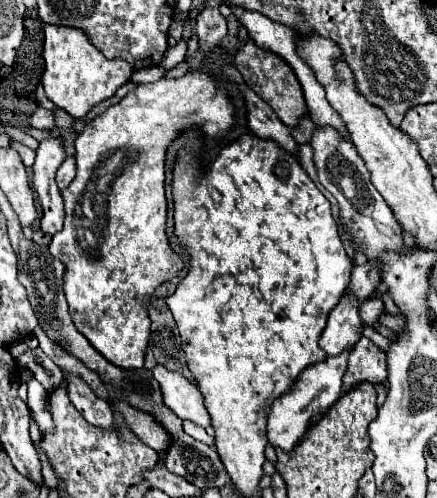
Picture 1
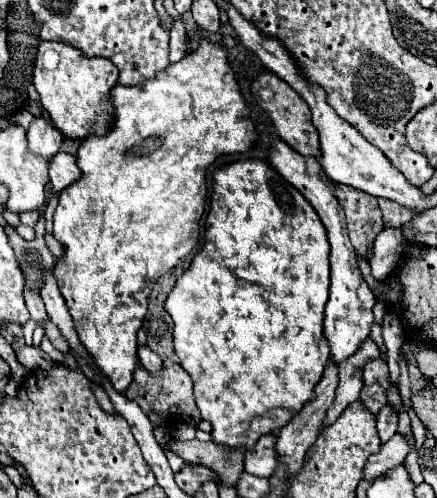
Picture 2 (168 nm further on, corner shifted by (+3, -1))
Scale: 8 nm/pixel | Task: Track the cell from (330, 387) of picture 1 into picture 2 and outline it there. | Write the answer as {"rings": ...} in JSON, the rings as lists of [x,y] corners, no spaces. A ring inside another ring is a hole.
{"rings":[[[263,435],[255,443],[253,451],[245,453],[245,471],[255,477],[269,477],[275,469],[275,437]]]}

